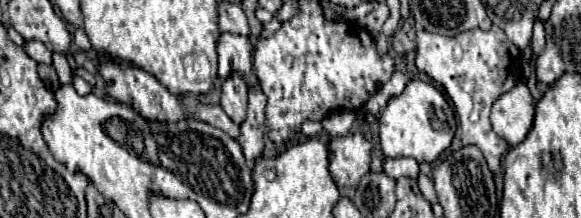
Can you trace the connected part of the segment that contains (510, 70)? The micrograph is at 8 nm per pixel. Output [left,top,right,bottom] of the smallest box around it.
[416,26,520,174]

